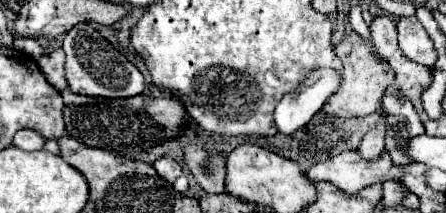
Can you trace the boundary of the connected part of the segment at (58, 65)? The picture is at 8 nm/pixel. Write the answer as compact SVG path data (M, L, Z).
M61 48L53 50L51 54L43 56L37 60L41 72L45 74L45 78L57 88L57 90L65 90L69 84L67 84L67 78L65 78L65 52Z

